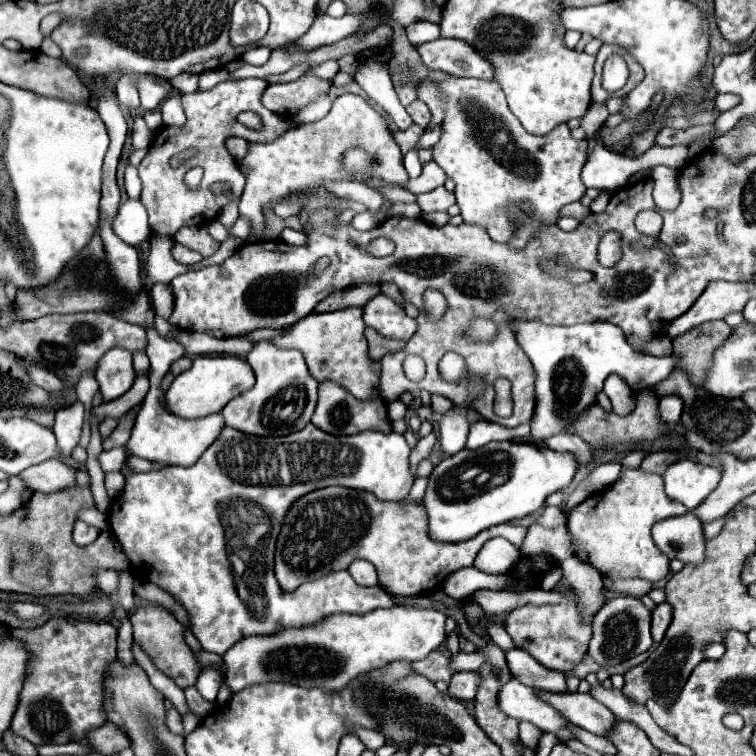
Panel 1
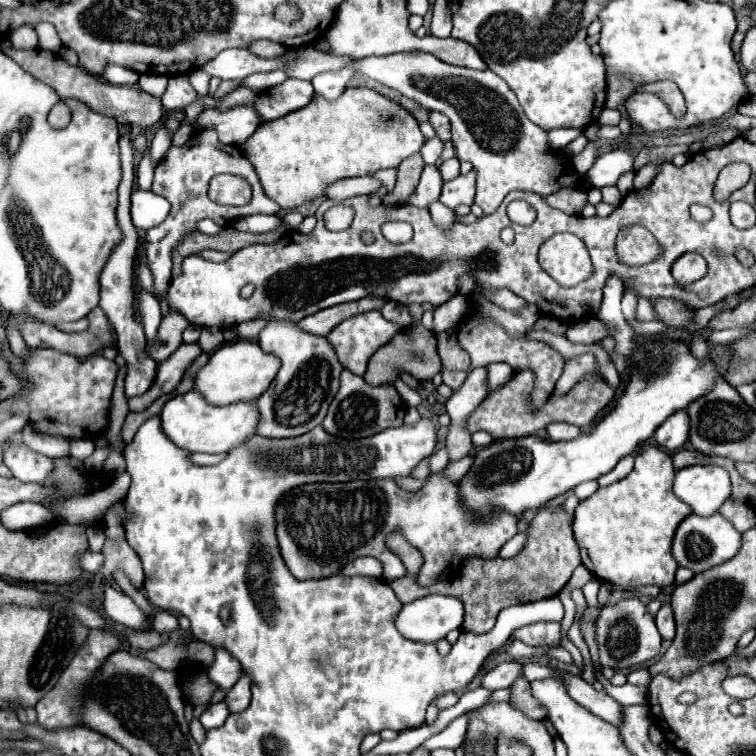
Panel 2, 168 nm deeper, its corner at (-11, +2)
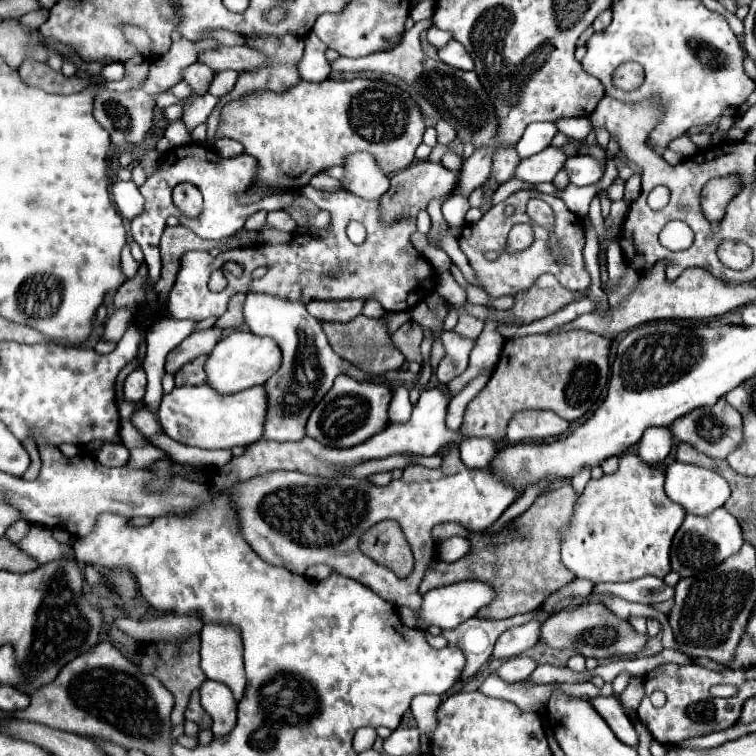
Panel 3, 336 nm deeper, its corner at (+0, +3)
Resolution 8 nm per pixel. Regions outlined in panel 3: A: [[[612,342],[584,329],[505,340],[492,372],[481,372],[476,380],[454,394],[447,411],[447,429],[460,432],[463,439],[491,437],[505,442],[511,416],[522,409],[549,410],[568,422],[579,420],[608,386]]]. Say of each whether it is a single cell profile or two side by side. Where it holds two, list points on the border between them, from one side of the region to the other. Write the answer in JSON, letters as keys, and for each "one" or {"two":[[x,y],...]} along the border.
{"A":{"two":[[492,372],[482,389],[466,405],[459,427],[460,431]]}}

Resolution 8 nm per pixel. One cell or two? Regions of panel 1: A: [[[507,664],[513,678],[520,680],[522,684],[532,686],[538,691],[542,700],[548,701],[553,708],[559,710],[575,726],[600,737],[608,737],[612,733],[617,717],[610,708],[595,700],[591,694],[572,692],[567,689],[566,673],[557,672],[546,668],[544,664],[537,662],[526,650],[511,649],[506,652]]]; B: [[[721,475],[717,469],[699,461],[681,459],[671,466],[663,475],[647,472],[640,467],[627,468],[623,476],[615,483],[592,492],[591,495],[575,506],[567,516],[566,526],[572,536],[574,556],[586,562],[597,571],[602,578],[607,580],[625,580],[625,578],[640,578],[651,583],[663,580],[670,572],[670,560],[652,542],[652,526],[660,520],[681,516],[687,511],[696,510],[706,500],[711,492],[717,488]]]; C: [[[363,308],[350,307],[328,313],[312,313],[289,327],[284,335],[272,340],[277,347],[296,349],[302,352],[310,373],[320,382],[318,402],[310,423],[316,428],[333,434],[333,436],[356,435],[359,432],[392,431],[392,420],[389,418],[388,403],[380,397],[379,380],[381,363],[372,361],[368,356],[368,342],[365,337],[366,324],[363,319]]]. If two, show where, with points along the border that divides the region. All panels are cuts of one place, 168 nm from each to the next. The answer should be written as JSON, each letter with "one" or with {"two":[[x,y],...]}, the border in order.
{"A":{"two":[[538,691],[554,692],[569,692]]},"B":{"two":[[662,475],[663,490],[688,510]]},"C":{"two":[[320,383],[325,379],[331,379],[363,399],[370,395],[379,395]]}}

